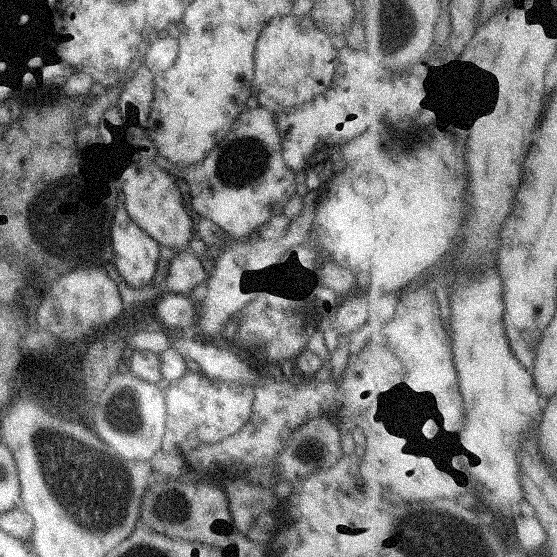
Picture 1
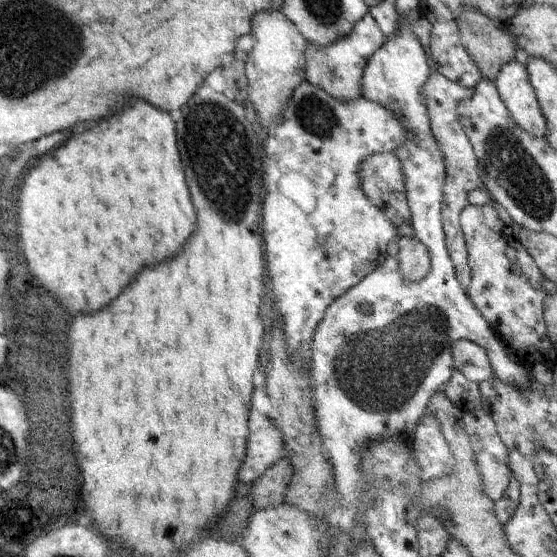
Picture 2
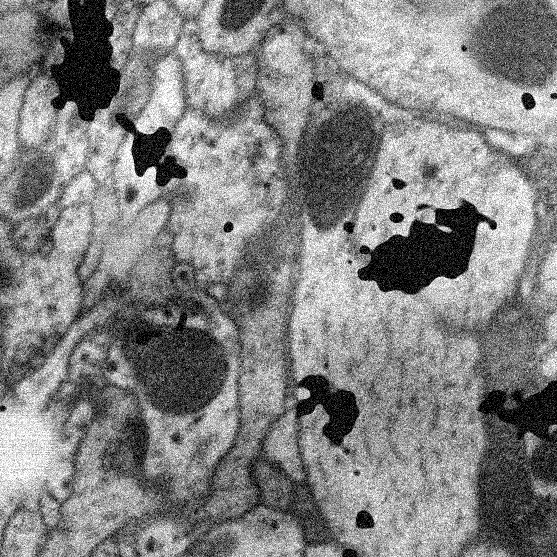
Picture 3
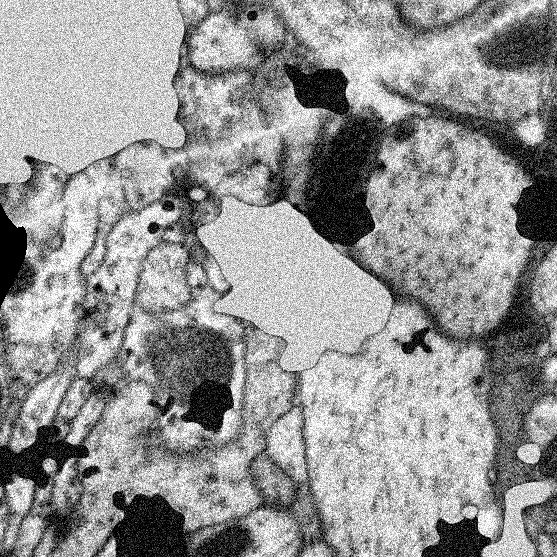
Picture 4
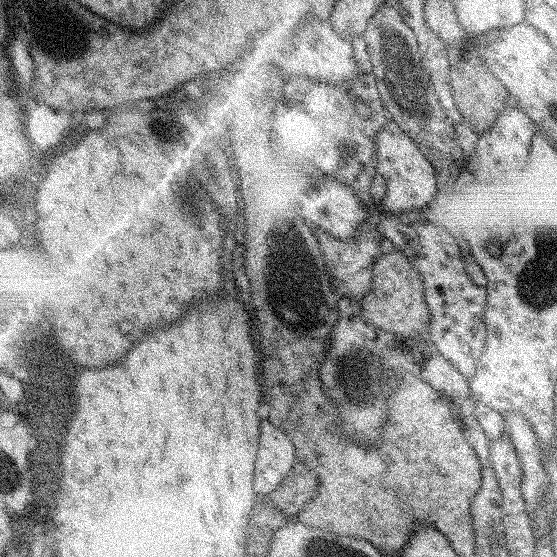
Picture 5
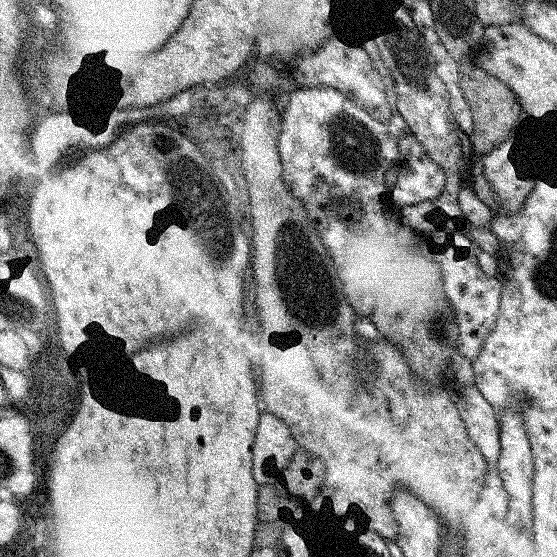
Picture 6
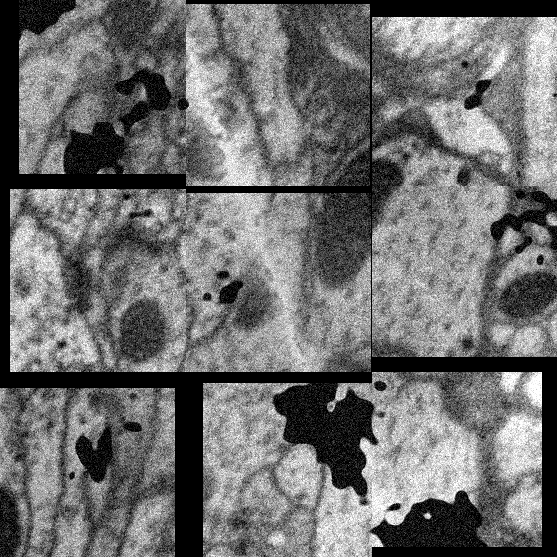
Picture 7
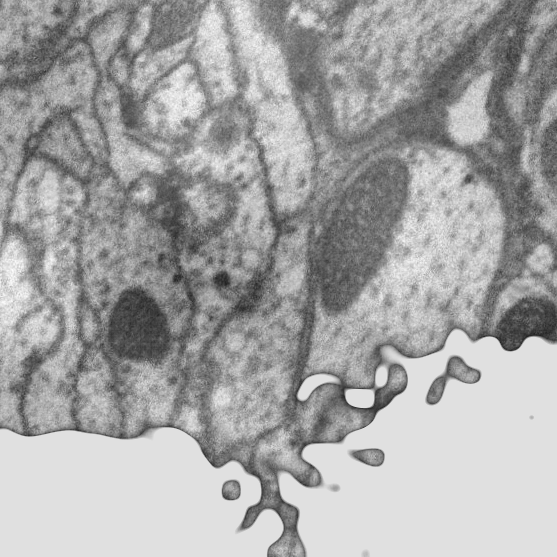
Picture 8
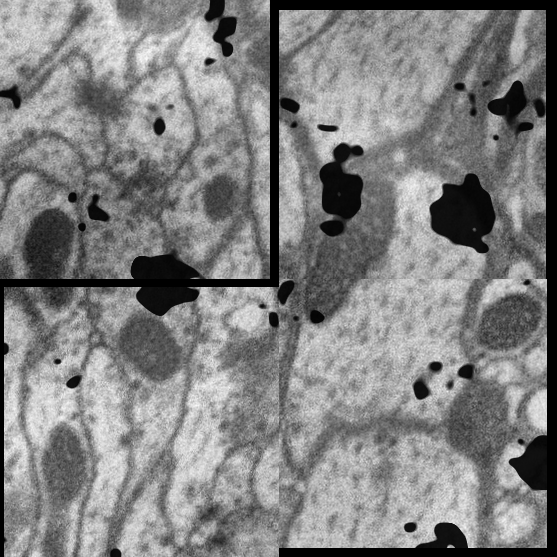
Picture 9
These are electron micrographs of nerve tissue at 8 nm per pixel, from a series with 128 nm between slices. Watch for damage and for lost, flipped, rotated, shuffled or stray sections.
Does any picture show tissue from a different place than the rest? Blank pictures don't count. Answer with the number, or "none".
1

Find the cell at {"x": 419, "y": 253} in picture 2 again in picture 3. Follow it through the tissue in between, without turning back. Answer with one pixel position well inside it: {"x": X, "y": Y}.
{"x": 151, "y": 279}

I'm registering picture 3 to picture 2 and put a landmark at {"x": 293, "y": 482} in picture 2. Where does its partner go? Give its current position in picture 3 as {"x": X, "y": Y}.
{"x": 263, "y": 482}

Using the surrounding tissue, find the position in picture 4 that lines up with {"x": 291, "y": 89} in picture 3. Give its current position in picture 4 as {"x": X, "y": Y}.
{"x": 283, "y": 93}

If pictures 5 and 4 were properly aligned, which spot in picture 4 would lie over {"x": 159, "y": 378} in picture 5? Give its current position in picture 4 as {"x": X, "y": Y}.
{"x": 400, "y": 368}

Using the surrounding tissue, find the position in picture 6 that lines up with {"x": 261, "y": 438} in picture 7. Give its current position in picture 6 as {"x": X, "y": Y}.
{"x": 311, "y": 414}

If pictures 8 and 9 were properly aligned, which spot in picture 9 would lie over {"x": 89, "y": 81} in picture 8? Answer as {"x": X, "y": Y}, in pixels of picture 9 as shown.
{"x": 80, "y": 81}

